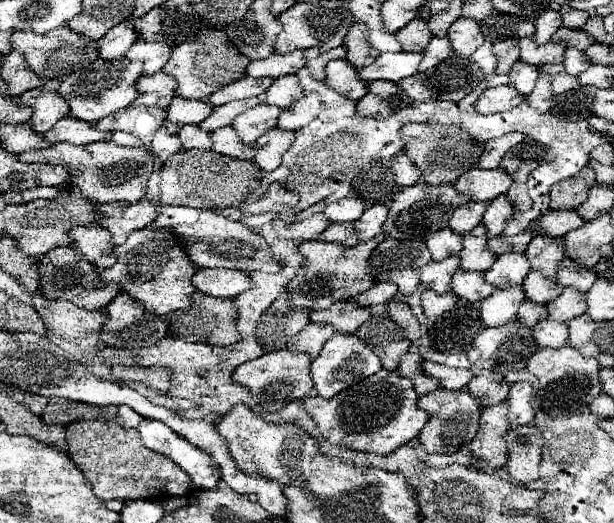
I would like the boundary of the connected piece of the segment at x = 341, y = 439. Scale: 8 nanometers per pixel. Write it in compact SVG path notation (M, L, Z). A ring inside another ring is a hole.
M379 370L359 384L353 384L351 388L335 394L331 400L307 396L303 400L303 408L313 418L321 432L321 438L327 444L385 456L413 440L425 426L429 416L419 410L415 402L417 394L411 380L401 378L397 372Z

